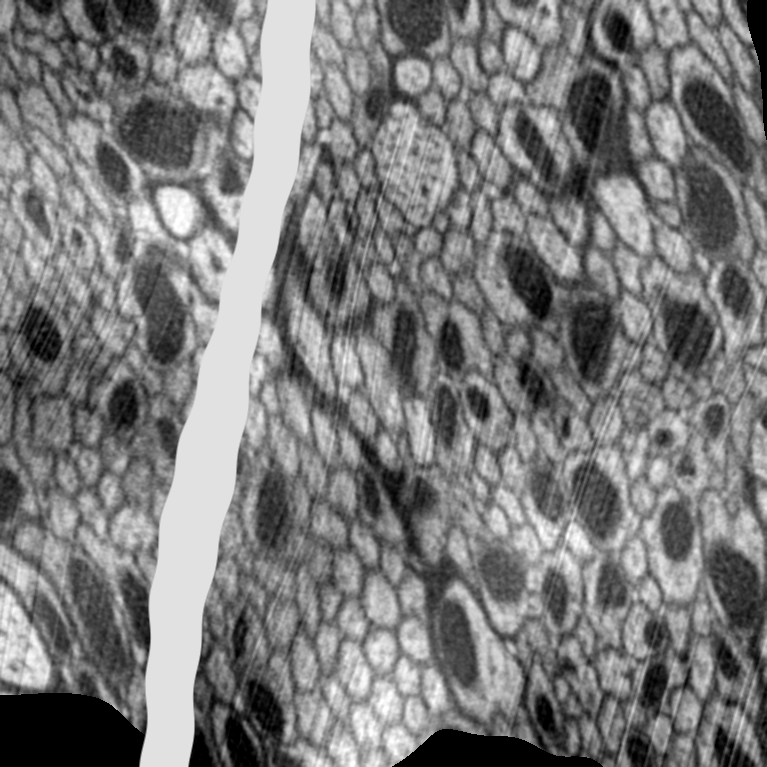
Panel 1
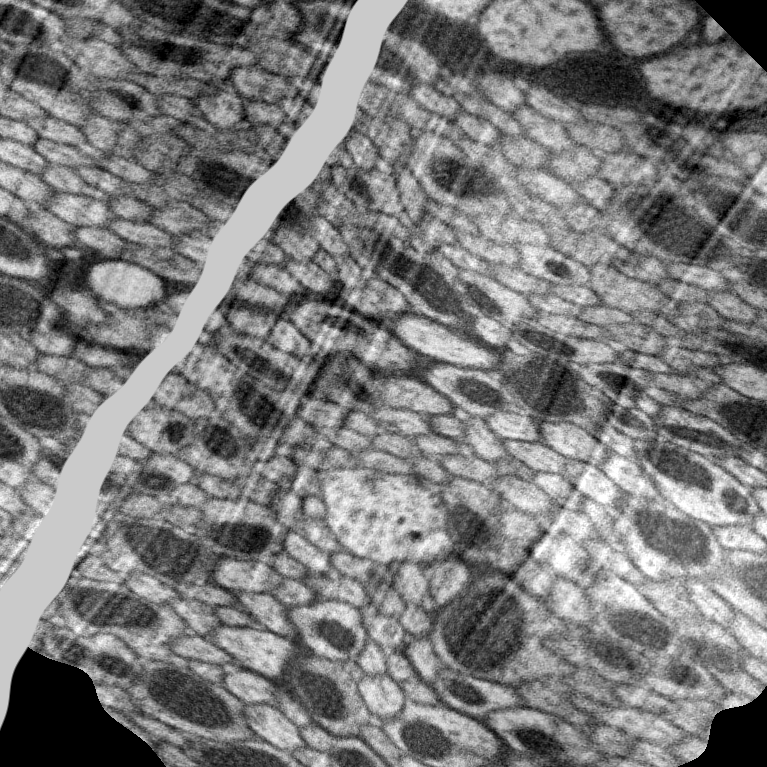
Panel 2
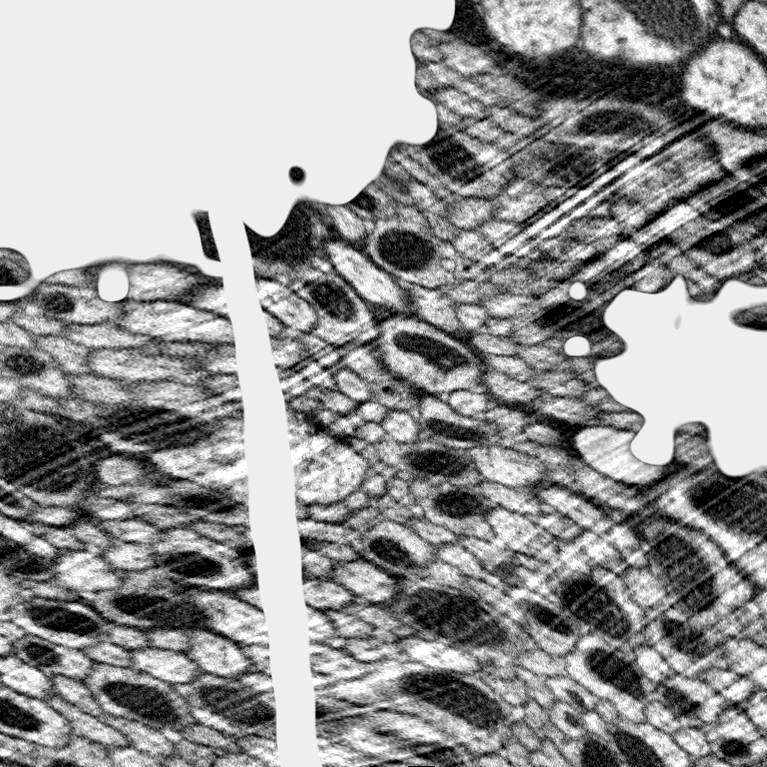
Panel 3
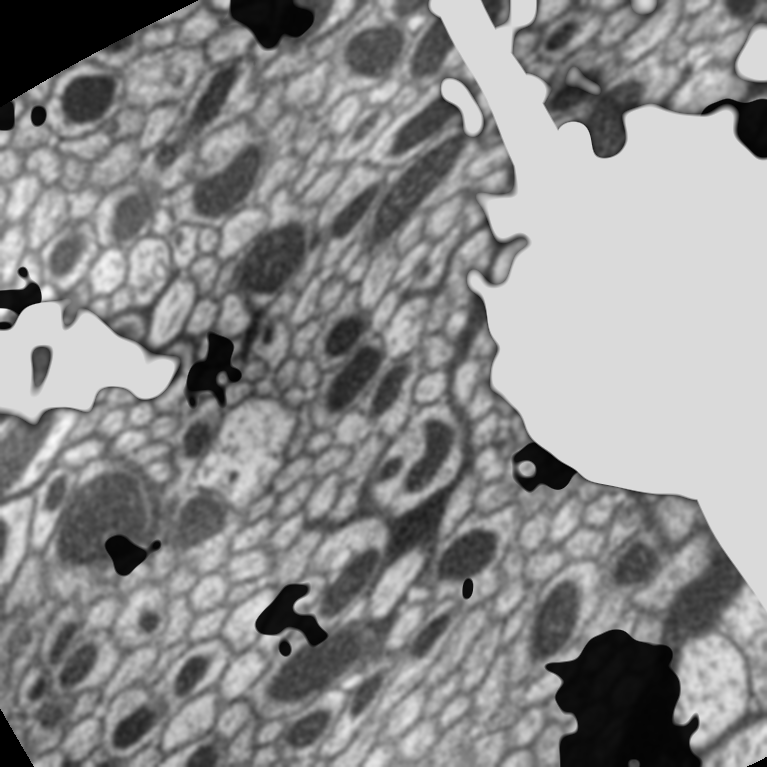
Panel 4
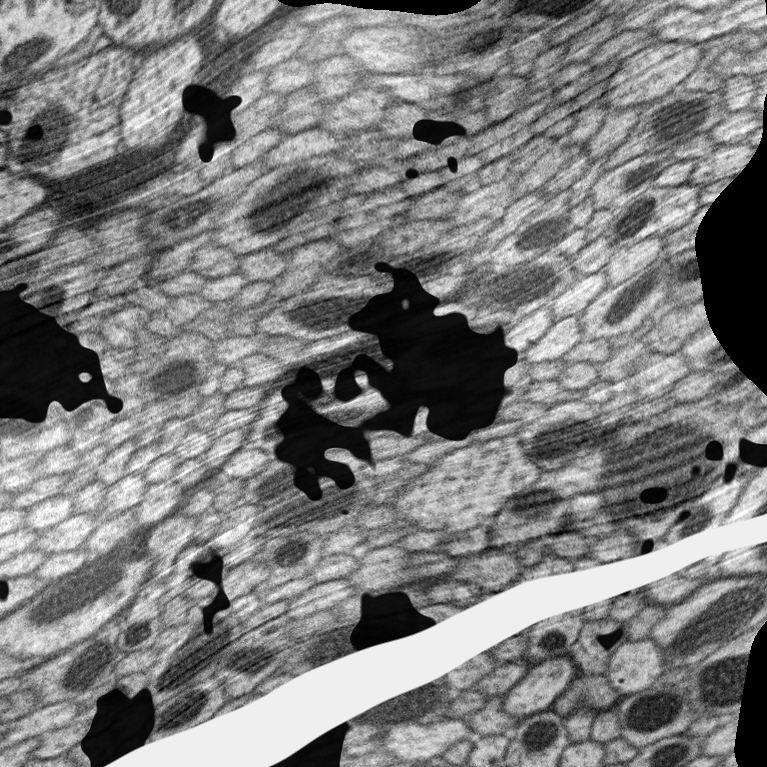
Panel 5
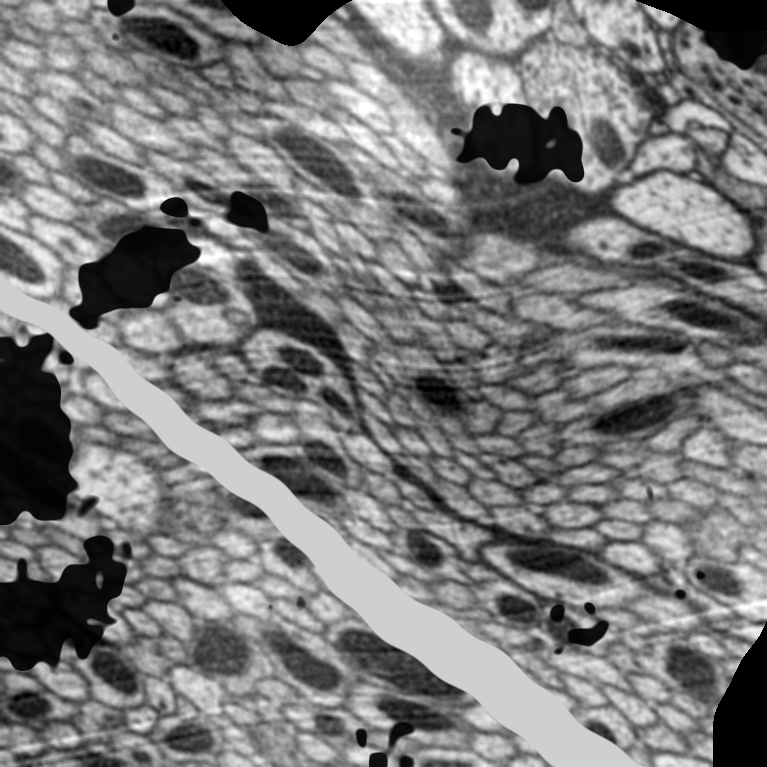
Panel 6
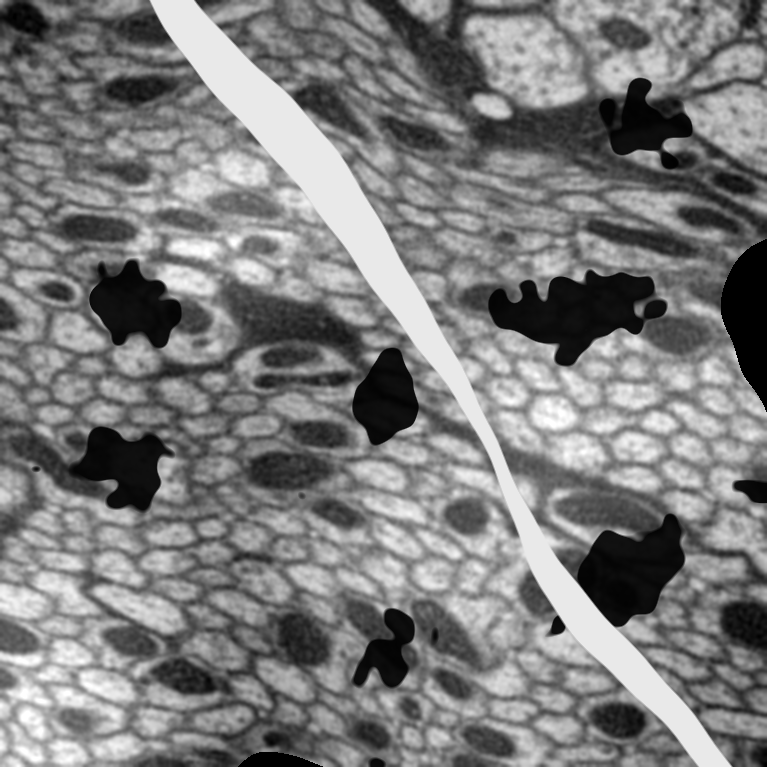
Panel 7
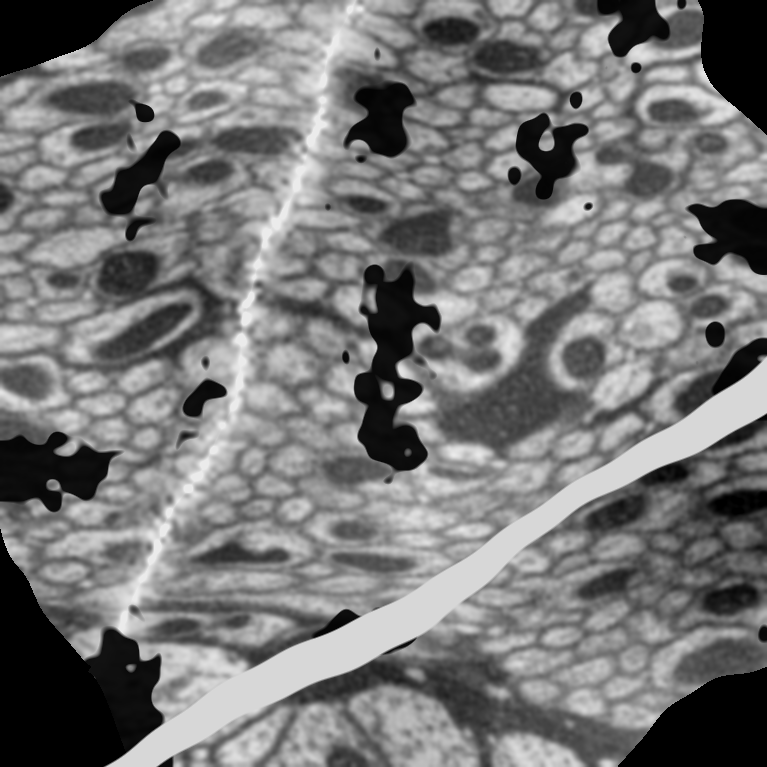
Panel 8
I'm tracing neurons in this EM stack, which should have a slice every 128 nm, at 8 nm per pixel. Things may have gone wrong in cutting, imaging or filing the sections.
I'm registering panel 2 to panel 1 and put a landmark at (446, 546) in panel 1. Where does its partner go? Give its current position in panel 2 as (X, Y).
(57, 278)

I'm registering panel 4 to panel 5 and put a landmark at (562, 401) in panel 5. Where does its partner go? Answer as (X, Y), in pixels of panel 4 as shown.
(205, 568)

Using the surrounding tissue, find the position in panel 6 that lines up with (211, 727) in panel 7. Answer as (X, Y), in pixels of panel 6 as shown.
(123, 724)

